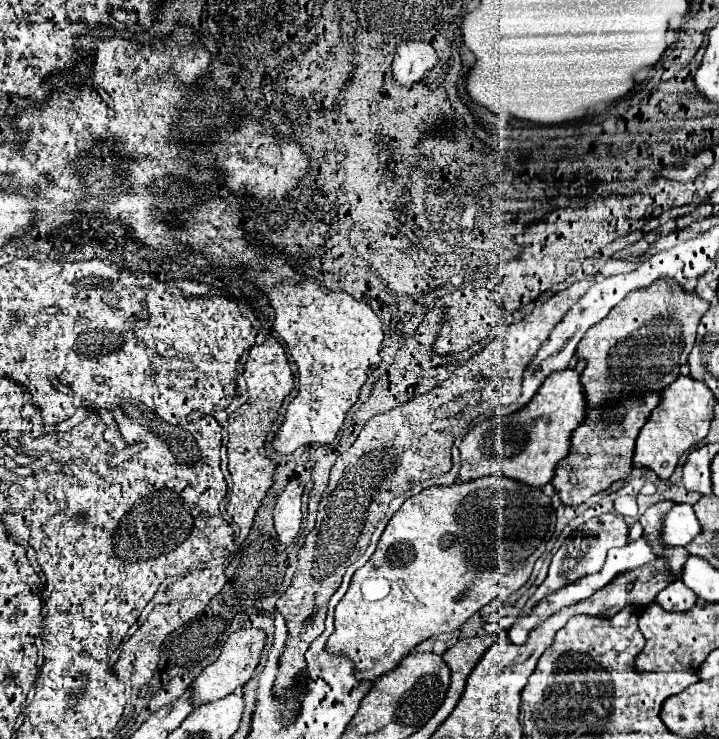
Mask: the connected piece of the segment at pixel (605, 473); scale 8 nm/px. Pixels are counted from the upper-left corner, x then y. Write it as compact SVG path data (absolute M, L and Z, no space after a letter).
M644 396L644 398L632 398L622 406L588 410L586 420L572 432L570 452L566 458L558 462L556 474L550 482L564 504L578 506L586 502L590 496L608 490L612 484L626 480L630 476L636 436L640 428L646 424L656 404L658 396Z

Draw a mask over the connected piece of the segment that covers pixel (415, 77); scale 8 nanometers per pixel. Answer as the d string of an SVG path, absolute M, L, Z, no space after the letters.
M400 42L396 46L392 74L400 86L422 82L438 64L438 54L428 42Z

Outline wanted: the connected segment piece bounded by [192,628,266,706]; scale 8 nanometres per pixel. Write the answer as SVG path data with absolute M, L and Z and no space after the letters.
M248 628L248 630L236 630L228 636L228 640L224 642L222 654L218 656L216 662L212 662L210 666L204 668L204 672L196 678L194 686L192 686L192 700L196 706L224 698L228 694L232 694L234 690L242 688L252 676L254 670L260 662L262 650L266 646L266 632L260 628Z

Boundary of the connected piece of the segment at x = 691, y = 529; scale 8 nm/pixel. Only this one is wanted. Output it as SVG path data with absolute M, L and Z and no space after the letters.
M678 504L666 514L662 526L662 538L666 544L686 546L696 534L700 534L700 522L696 522L696 512L690 504Z

